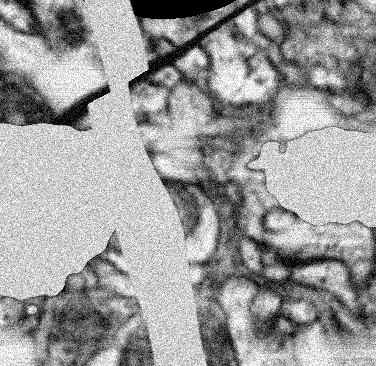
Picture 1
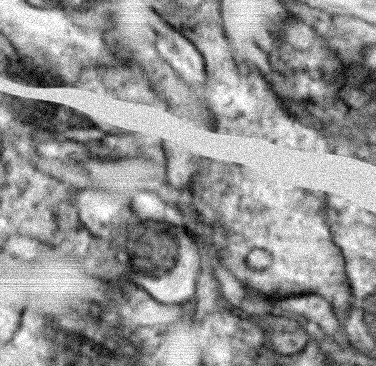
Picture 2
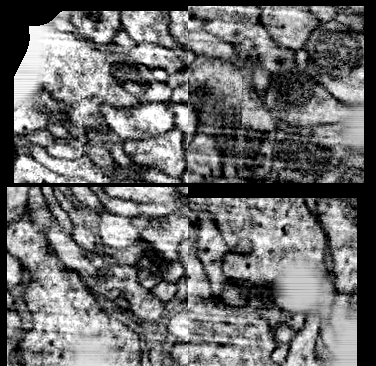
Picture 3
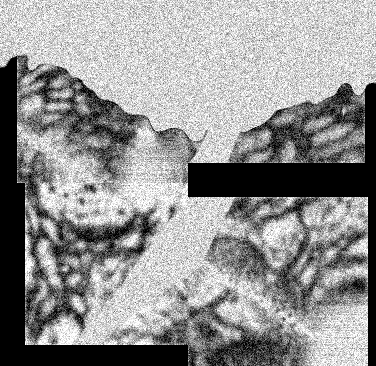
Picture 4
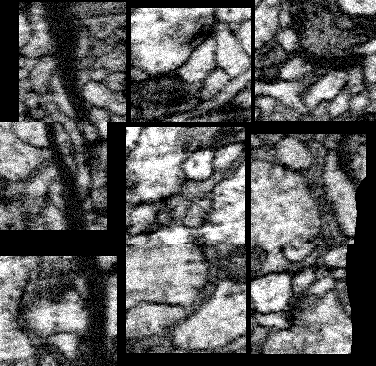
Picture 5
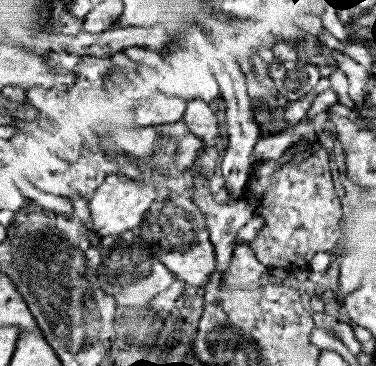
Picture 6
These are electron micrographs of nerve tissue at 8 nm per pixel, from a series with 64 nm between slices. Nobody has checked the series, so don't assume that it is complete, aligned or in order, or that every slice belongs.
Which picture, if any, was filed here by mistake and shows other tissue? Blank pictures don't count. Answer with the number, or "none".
5

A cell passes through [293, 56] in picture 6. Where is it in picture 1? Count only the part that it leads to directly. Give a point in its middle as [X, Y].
[271, 29]

